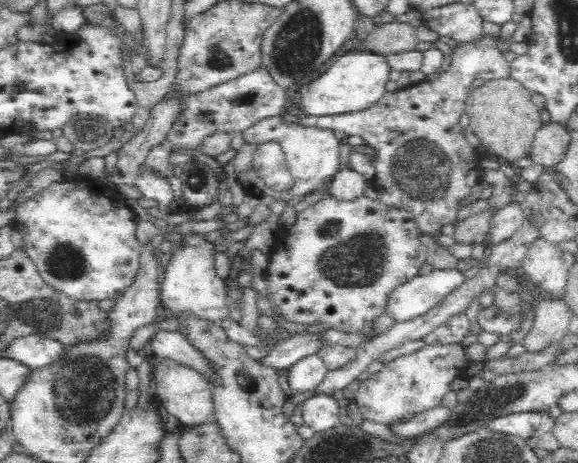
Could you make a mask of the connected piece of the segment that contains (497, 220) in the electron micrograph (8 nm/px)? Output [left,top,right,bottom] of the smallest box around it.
[487,201,525,245]

